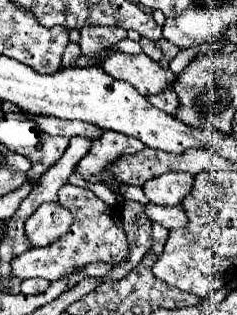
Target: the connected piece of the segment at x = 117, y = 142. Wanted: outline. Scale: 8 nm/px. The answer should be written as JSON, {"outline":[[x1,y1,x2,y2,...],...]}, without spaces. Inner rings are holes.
{"outline":[[110,130,102,132,102,138,98,138,86,158,82,158,76,166,74,172,78,172,86,182,92,184,119,184,113,176,106,173,105,169,112,166,118,158,136,154,142,150,144,144,138,142,136,138,130,138,126,134,114,134]]}

